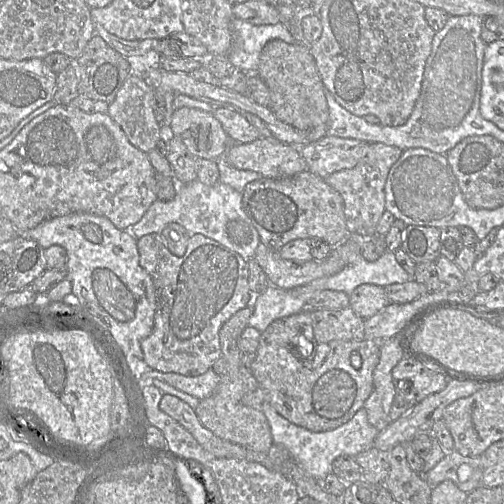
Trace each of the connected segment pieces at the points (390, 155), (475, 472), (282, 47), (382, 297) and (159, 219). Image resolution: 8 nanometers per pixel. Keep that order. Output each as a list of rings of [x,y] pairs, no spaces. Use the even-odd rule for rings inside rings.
[[[371,143],[367,154],[350,169],[334,172],[327,176],[325,182],[334,188],[343,198],[344,214],[350,234],[371,236],[376,232],[377,225],[385,209],[385,184],[389,171],[399,159],[403,151],[384,143]]]
[[[454,449],[447,451],[445,457],[425,473],[425,480],[431,489],[445,480],[451,480],[460,490],[469,494],[482,485],[483,471],[481,455],[463,456]]]
[[[279,39],[269,41],[261,52],[258,70],[252,74],[257,74],[267,85],[270,91],[270,104],[268,107],[279,120],[302,131],[327,123],[329,109],[324,93],[324,84],[308,44],[289,44]]]
[[[362,284],[349,294],[349,307],[366,320],[390,304],[385,288],[375,284]]]
[[[196,179],[190,183],[177,185],[177,194],[171,201],[156,200],[144,216],[124,231],[136,240],[153,233],[161,233],[171,223],[183,226],[191,234],[202,234],[238,253],[245,260],[254,258],[260,245],[260,237],[242,207],[242,193],[229,185],[218,182],[208,186]]]

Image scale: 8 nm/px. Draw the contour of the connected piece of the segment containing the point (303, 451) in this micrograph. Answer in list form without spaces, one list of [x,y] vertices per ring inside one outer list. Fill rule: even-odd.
[[[267,401],[261,405],[260,411],[267,418],[275,447],[284,448],[294,463],[316,480],[324,480],[332,472],[332,463],[338,457],[355,457],[360,452],[372,447],[380,432],[369,423],[367,412],[363,407],[345,424],[336,429],[322,432],[313,432],[295,425],[275,411]]]

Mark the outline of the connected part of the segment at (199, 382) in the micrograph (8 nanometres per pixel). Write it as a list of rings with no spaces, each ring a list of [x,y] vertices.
[[[212,368],[198,376],[186,376],[174,372],[150,370],[145,372],[141,379],[145,381],[151,378],[164,381],[199,400],[210,397],[217,389],[221,380],[221,376],[215,373]]]

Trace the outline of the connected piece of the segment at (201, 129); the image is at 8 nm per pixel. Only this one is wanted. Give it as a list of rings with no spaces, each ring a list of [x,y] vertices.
[[[196,108],[175,109],[170,128],[193,156],[216,159],[228,148],[230,137],[213,113]]]

